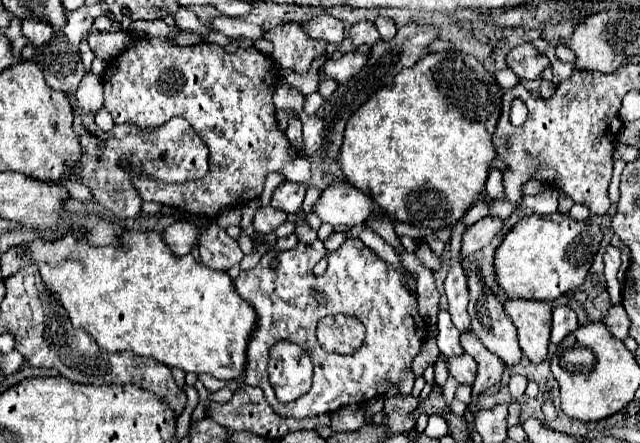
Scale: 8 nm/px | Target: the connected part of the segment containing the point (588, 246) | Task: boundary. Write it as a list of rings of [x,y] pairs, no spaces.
[[[559,211],[551,217],[541,217],[541,215],[523,217],[505,235],[505,241],[495,253],[497,281],[511,299],[555,301],[567,291],[583,285],[601,241],[603,241],[603,231],[599,225],[589,223],[587,227],[585,221],[575,221],[573,217],[563,215]]]

